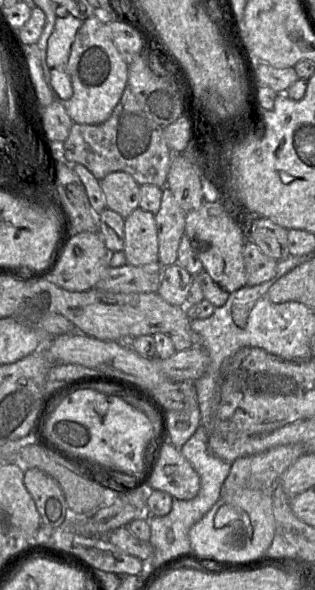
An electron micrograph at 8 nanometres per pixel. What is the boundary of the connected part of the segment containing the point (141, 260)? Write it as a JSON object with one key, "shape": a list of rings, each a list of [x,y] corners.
{"shape":[[[141,208],[124,219],[124,252],[127,264],[143,266],[158,263],[155,215]]]}

